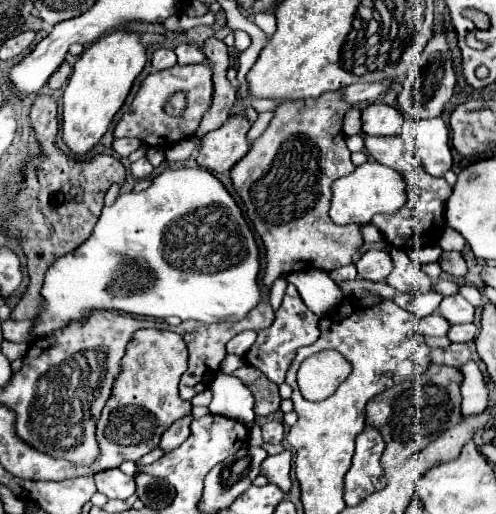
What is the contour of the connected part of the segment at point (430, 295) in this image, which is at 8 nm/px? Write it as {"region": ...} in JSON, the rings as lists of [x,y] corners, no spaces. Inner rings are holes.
{"region":[[[430,290],[426,294],[398,294],[398,298],[394,298],[394,302],[400,308],[408,310],[416,318],[424,318],[424,316],[436,312],[440,300],[442,300],[442,294],[438,294],[434,290]]]}

